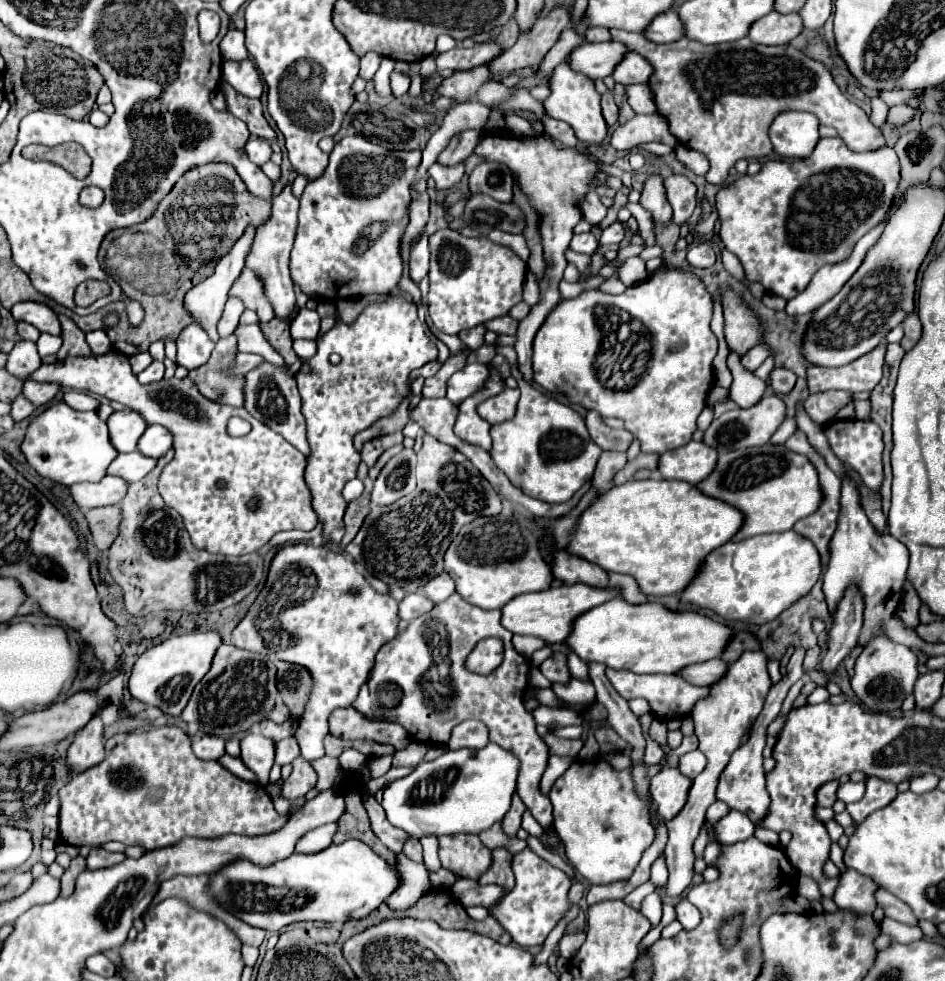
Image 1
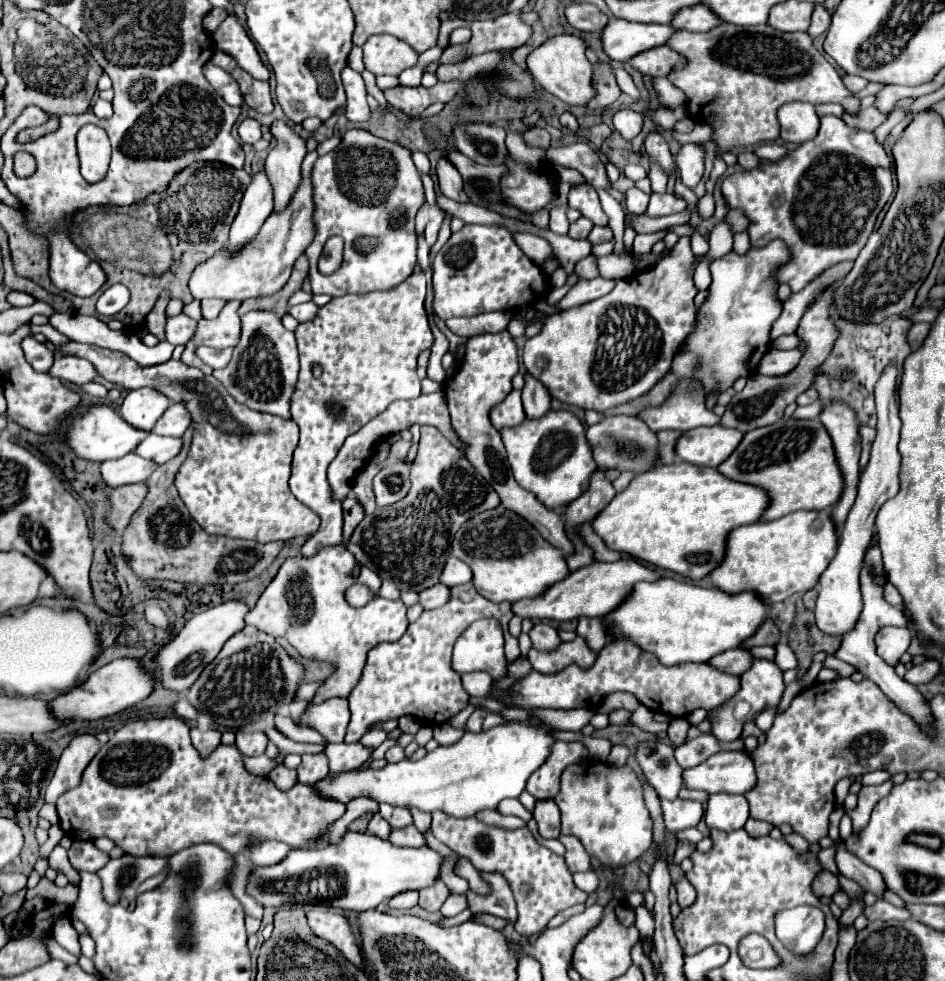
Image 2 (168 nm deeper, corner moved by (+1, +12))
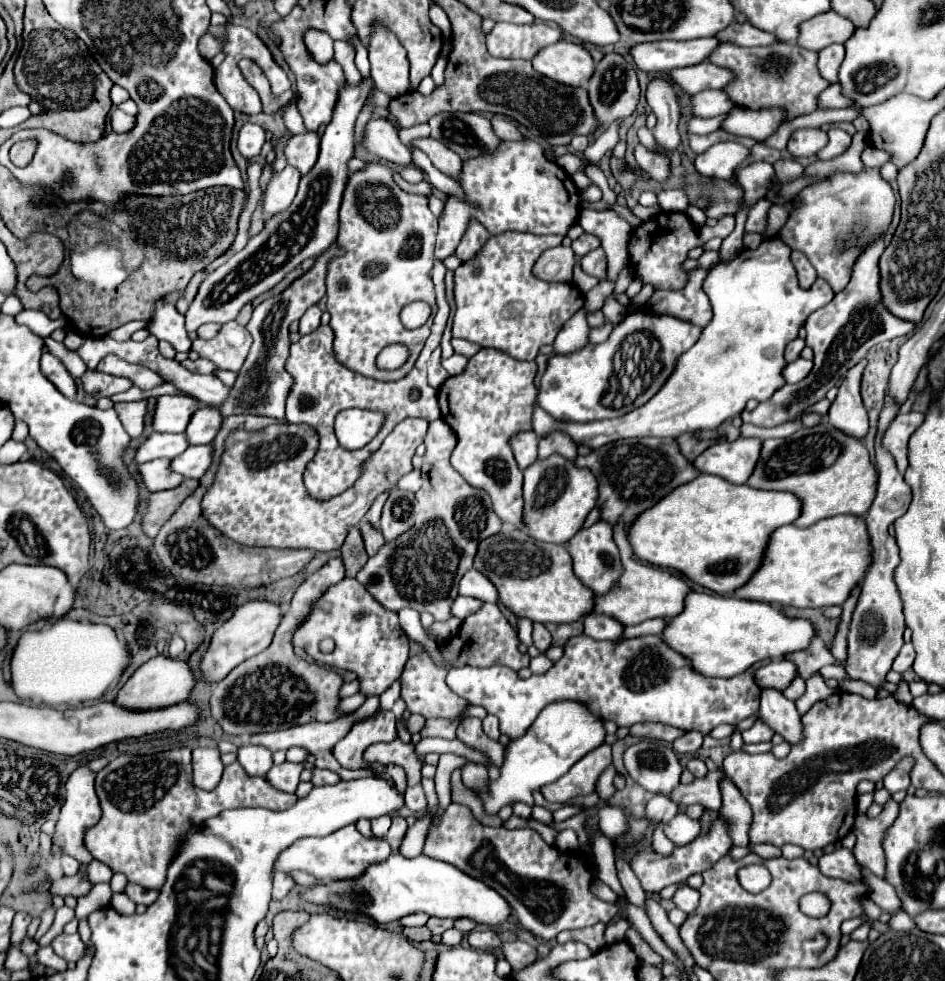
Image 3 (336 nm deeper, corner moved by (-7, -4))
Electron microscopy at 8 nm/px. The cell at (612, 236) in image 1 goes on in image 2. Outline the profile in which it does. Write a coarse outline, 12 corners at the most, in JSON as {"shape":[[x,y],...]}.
{"shape":[[595,226],[587,236],[591,244],[613,238],[611,228]]}

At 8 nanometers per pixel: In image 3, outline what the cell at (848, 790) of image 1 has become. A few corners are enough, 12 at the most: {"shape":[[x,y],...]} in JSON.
{"shape":[[903,758],[885,778],[885,790],[893,796],[909,788],[909,770],[915,760]]}

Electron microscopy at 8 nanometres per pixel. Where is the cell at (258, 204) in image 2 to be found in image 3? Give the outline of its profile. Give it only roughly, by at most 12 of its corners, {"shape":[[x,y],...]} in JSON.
{"shape":[[285,166],[265,188],[263,218],[269,220],[293,202],[299,172]]}

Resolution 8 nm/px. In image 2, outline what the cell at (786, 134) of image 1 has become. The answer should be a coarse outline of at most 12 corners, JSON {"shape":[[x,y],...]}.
{"shape":[[807,102],[783,104],[777,112],[785,142],[817,136],[819,116]]}

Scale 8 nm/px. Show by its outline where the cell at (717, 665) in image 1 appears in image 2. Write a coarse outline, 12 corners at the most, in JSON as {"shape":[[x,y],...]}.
{"shape":[[747,648],[717,654],[711,664],[733,676],[741,676],[753,664]]}

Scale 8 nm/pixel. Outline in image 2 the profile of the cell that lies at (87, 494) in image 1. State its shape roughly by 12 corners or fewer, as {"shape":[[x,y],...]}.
{"shape":[[127,454],[105,460],[101,474],[107,486],[145,482],[157,464]]}

